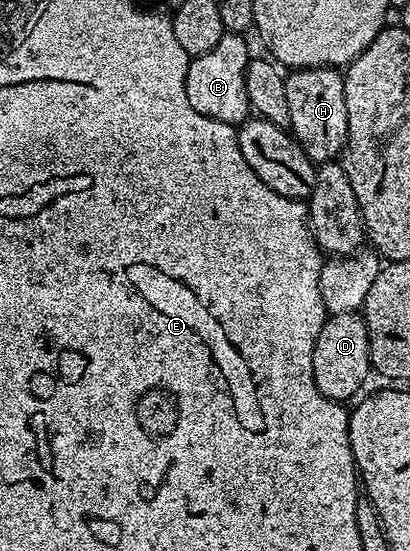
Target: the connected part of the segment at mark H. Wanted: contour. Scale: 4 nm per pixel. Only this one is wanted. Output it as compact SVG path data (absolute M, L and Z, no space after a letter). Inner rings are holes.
M332 67L293 70L287 77L289 132L315 163L341 158L348 135L348 107L344 97L343 74Z

